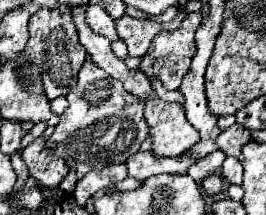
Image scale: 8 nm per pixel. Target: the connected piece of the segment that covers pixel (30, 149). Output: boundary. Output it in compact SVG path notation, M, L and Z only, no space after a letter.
M37 138L35 142L31 142L21 152L21 160L27 164L31 178L35 178L41 188L55 188L69 172L63 160L49 154L45 138Z

